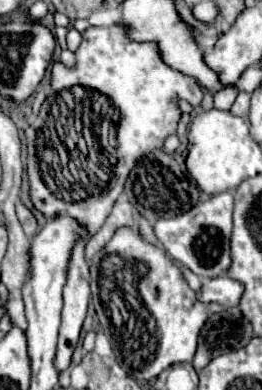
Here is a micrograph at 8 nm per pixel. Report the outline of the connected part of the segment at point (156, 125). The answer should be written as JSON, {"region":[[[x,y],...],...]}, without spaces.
{"region":[[[121,25],[89,27],[75,55],[77,69],[69,71],[59,61],[53,63],[49,109],[41,109],[41,115],[25,129],[29,199],[33,207],[47,219],[69,215],[87,231],[73,245],[67,265],[55,357],[59,371],[69,367],[91,297],[89,267],[83,257],[85,243],[111,213],[135,161],[143,153],[163,147],[165,137],[177,131],[181,111],[175,99],[181,97],[197,107],[203,97],[193,77],[183,75],[161,59],[155,41],[139,43]]]}

